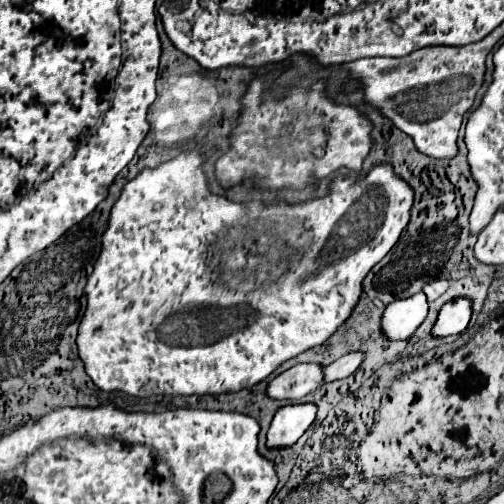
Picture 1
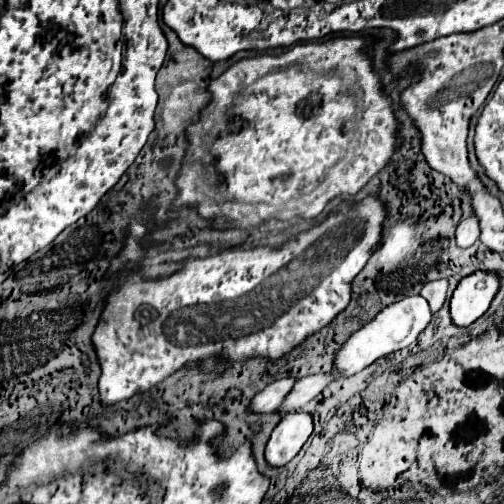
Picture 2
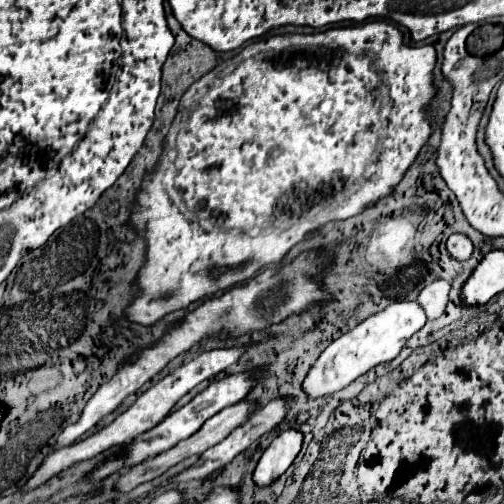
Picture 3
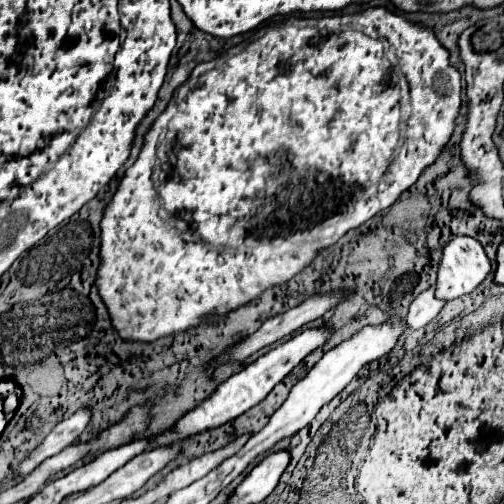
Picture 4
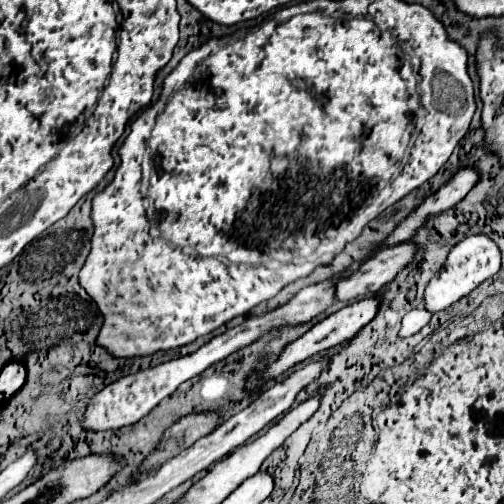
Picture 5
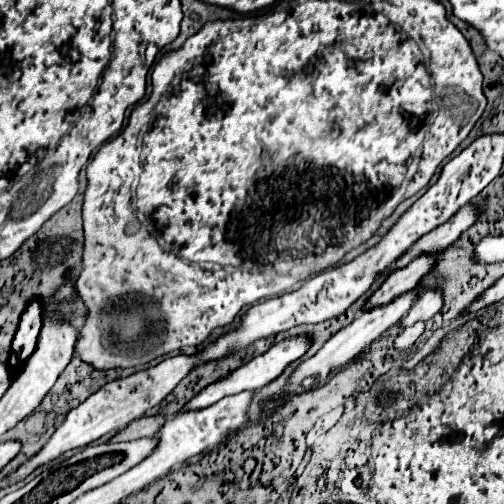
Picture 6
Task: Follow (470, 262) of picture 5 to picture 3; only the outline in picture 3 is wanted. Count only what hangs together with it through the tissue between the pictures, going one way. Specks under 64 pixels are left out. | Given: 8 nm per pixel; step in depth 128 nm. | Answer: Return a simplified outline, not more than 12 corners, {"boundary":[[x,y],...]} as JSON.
{"boundary":[[452,234],[446,248],[454,260],[472,256],[472,240]]}

